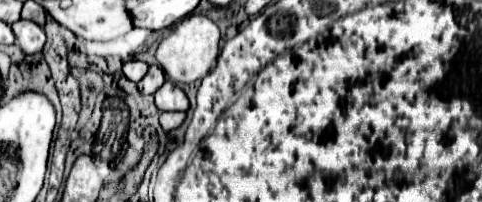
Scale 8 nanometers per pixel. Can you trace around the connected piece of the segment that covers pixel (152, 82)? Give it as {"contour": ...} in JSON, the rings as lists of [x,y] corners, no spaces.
{"contour":[[[151,65],[149,71],[147,71],[147,75],[145,75],[145,77],[141,79],[141,83],[137,83],[137,85],[139,85],[139,91],[141,91],[143,95],[153,95],[163,83],[165,83],[165,73],[161,71],[161,67]]]}

